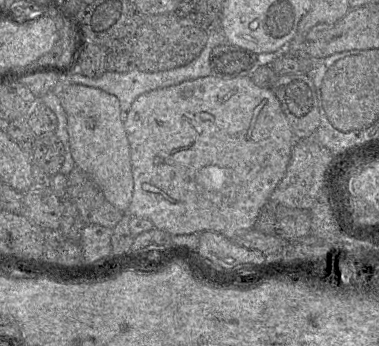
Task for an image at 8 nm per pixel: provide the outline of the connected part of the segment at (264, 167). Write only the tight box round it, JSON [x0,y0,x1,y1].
[124,75,295,238]

